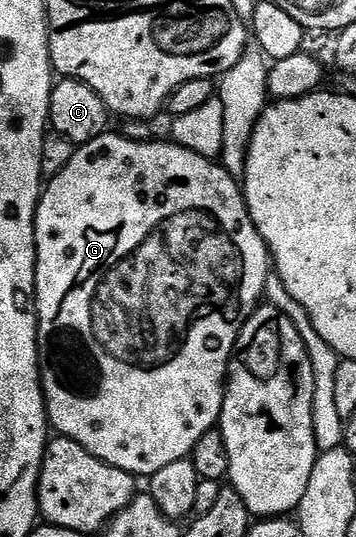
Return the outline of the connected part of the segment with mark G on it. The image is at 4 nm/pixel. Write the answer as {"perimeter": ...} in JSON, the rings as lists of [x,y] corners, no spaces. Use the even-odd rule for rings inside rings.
{"perimeter":[[[107,132],[92,140],[88,144],[75,149],[72,160],[68,160],[68,168],[60,172],[55,178],[45,183],[44,189],[38,200],[38,211],[34,217],[34,239],[36,240],[36,252],[38,263],[36,264],[36,288],[34,289],[34,305],[38,311],[38,369],[42,375],[42,392],[46,396],[46,413],[51,427],[54,426],[59,435],[70,438],[76,444],[80,444],[92,456],[120,468],[124,472],[135,476],[149,476],[160,472],[160,468],[168,468],[168,464],[176,464],[189,459],[192,448],[196,448],[196,440],[204,436],[204,432],[215,429],[219,425],[222,416],[222,405],[226,395],[226,380],[230,368],[230,360],[234,357],[234,345],[238,342],[238,334],[242,326],[250,318],[251,314],[258,309],[263,301],[265,281],[272,272],[272,259],[270,251],[266,248],[266,242],[260,236],[256,224],[246,207],[246,198],[242,195],[239,179],[229,174],[215,159],[205,158],[186,147],[182,147],[173,140],[166,142],[150,142],[151,140],[139,140],[127,138],[121,133]]]}

